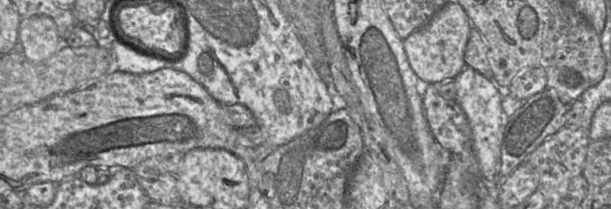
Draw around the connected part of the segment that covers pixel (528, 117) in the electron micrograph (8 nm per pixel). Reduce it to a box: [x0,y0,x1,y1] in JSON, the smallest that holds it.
[499,89,570,177]

